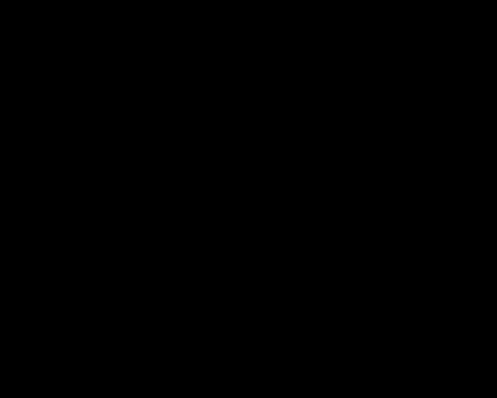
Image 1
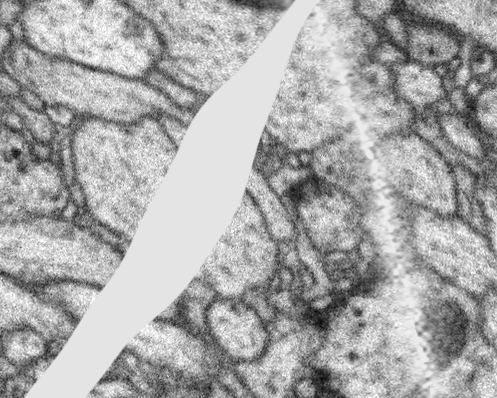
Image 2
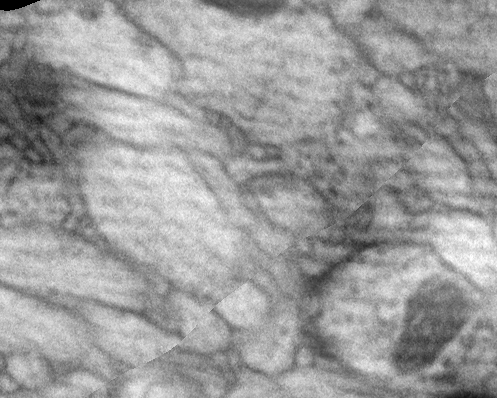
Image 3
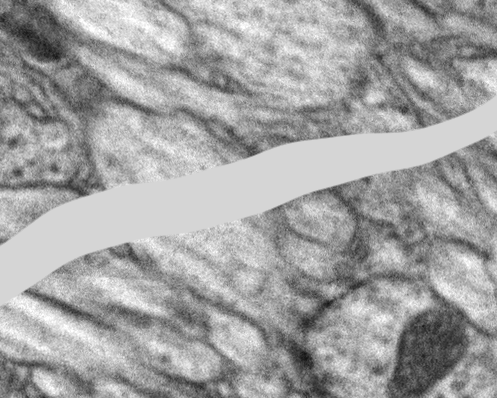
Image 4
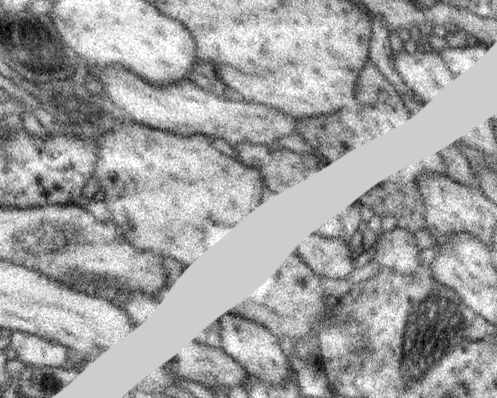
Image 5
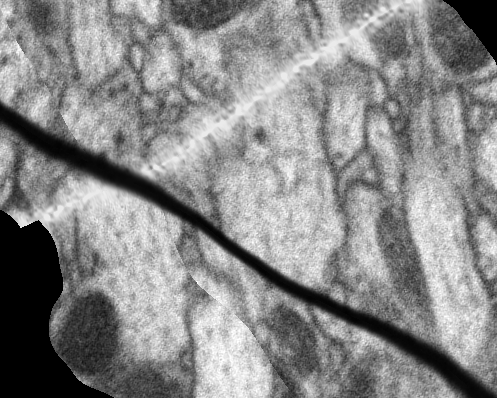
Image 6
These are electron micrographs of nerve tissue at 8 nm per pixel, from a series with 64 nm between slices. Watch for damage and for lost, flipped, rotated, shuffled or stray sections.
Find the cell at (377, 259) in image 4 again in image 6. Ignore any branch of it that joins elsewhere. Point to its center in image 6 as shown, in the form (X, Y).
(161, 69)

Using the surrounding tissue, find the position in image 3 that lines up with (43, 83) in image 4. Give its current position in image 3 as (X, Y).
(40, 128)

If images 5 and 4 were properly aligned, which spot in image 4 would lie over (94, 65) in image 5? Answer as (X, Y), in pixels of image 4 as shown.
(98, 54)

